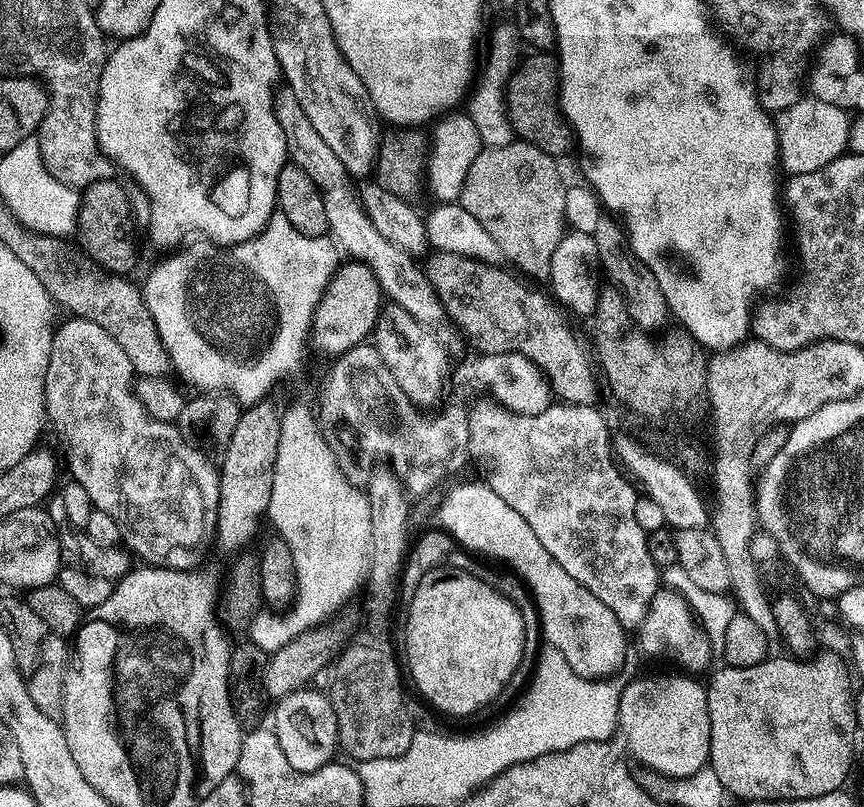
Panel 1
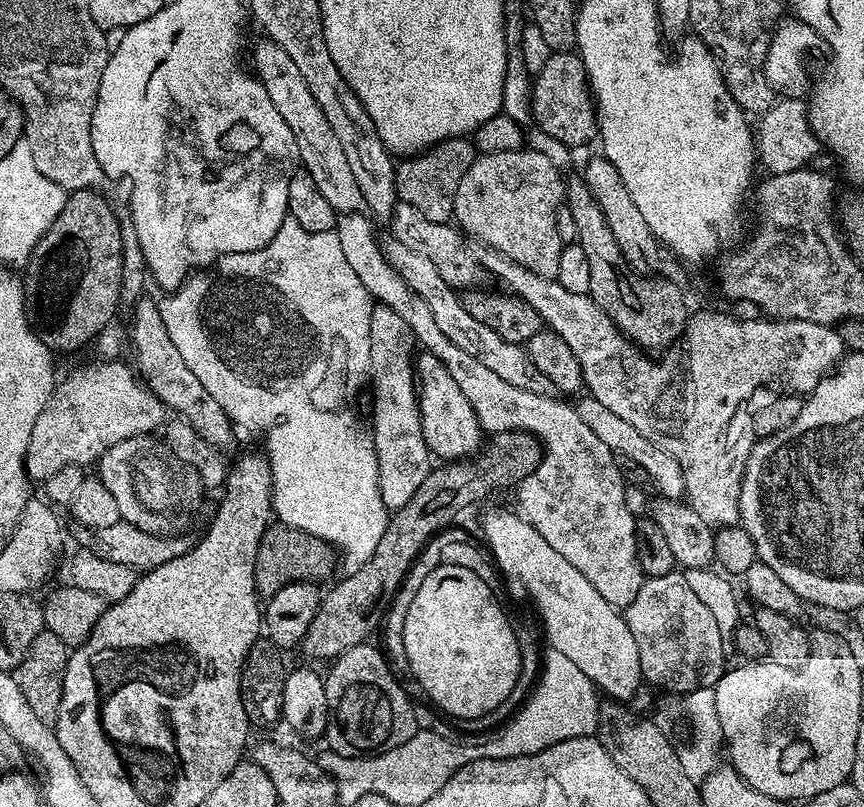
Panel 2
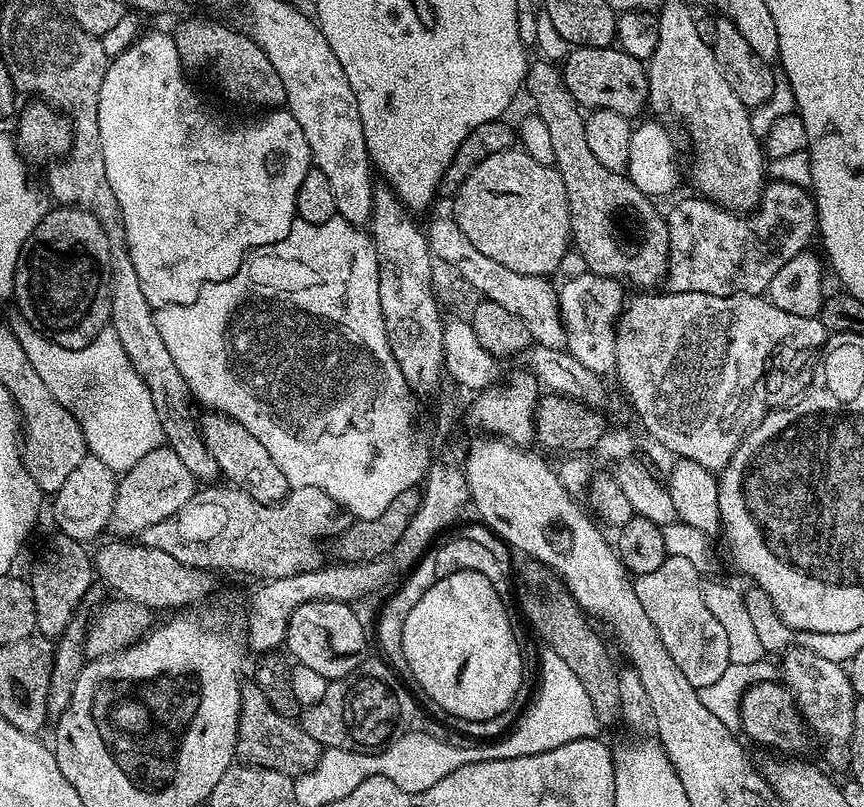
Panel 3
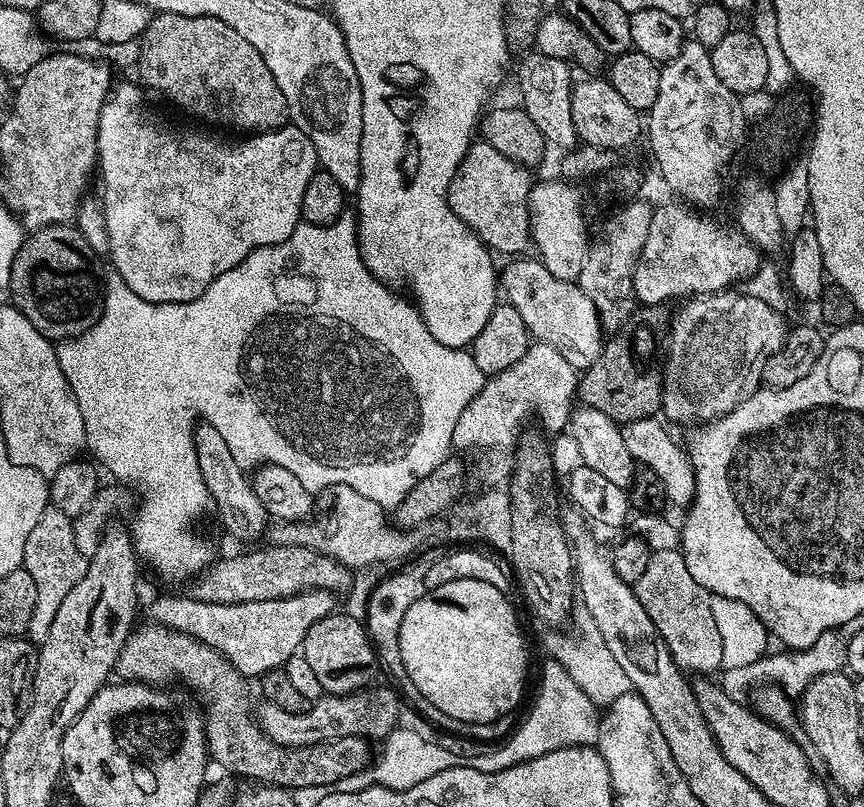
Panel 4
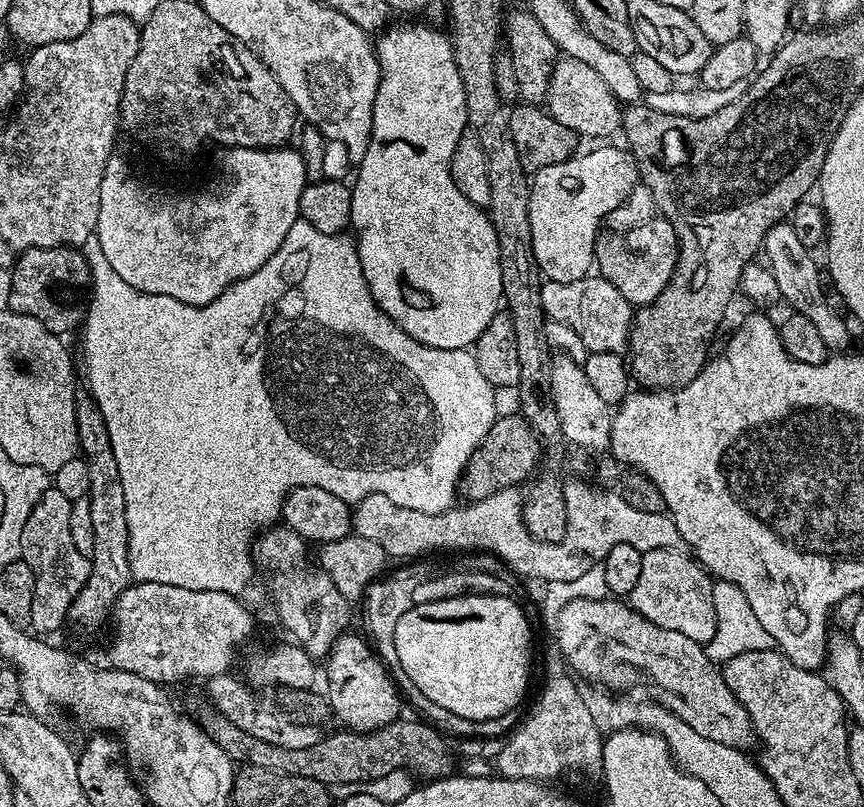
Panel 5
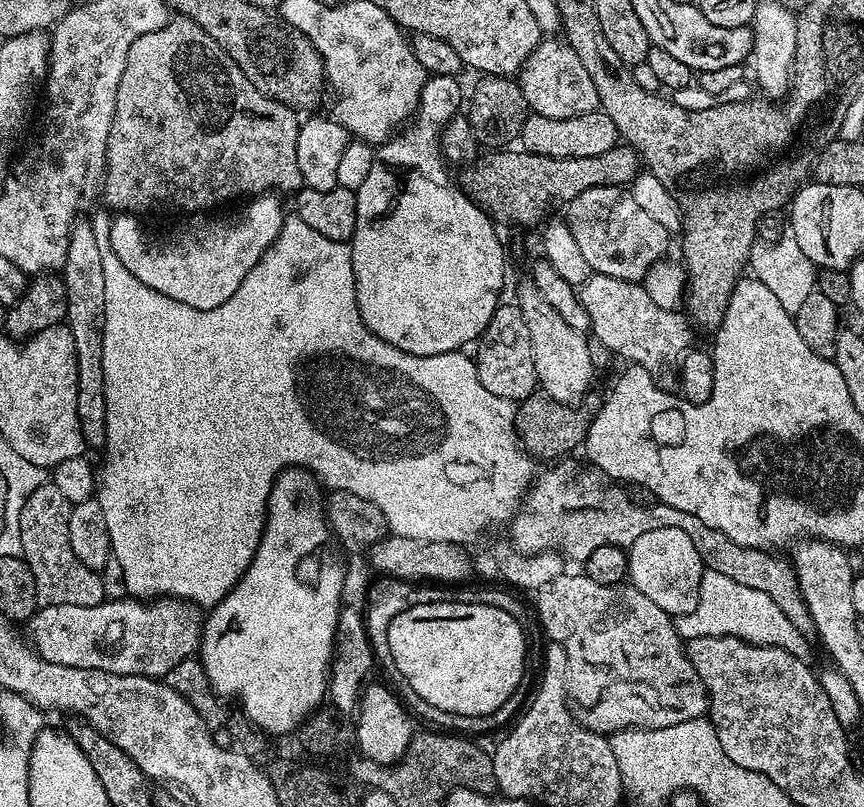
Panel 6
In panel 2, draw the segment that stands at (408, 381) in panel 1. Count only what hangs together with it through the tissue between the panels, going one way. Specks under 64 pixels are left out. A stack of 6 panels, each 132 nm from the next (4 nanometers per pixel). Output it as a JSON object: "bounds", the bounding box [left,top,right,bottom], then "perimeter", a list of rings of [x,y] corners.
{"bounds":[414,350,482,462],"perimeter":[[[424,350],[415,357],[414,371],[418,377],[422,434],[429,453],[440,462],[451,462],[479,453],[482,448],[480,423],[474,414],[474,406],[470,406],[466,394],[462,394],[458,382],[450,378],[450,370],[442,366],[433,352]]]}

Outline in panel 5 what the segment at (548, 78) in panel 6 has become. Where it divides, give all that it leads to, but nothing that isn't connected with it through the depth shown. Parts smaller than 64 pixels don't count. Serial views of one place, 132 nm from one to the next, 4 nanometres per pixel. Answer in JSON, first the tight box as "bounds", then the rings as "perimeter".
{"bounds":[546,55,622,138],"perimeter":[[[561,55],[557,59],[554,74],[550,78],[546,111],[580,138],[608,136],[611,132],[619,133],[622,128],[622,105],[610,86],[606,86],[606,82],[598,78],[598,73],[586,66],[586,62],[573,56]]]}

